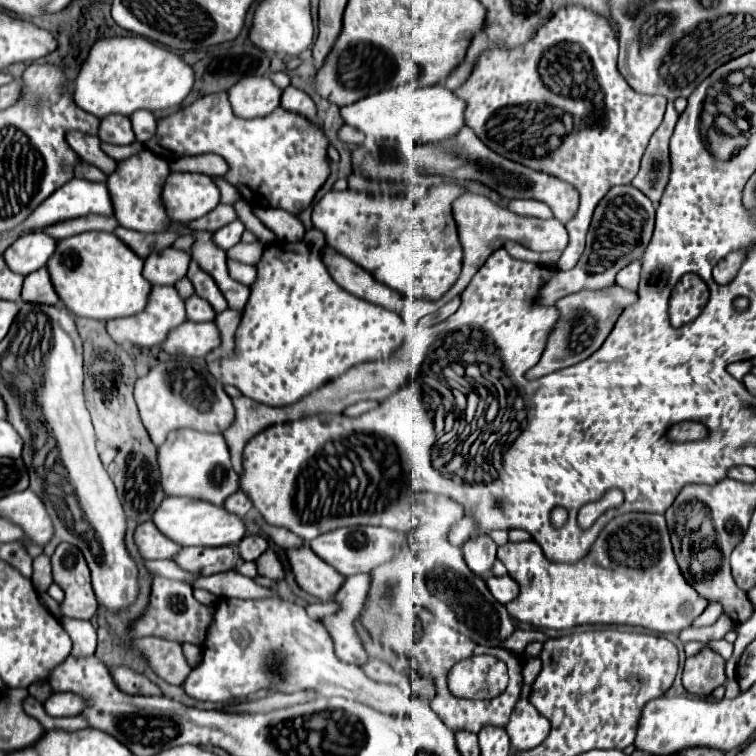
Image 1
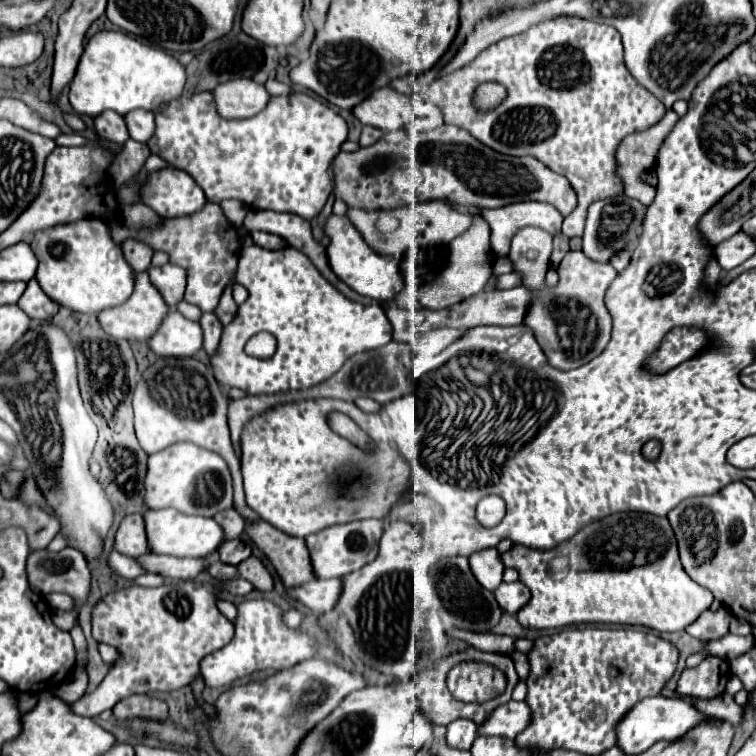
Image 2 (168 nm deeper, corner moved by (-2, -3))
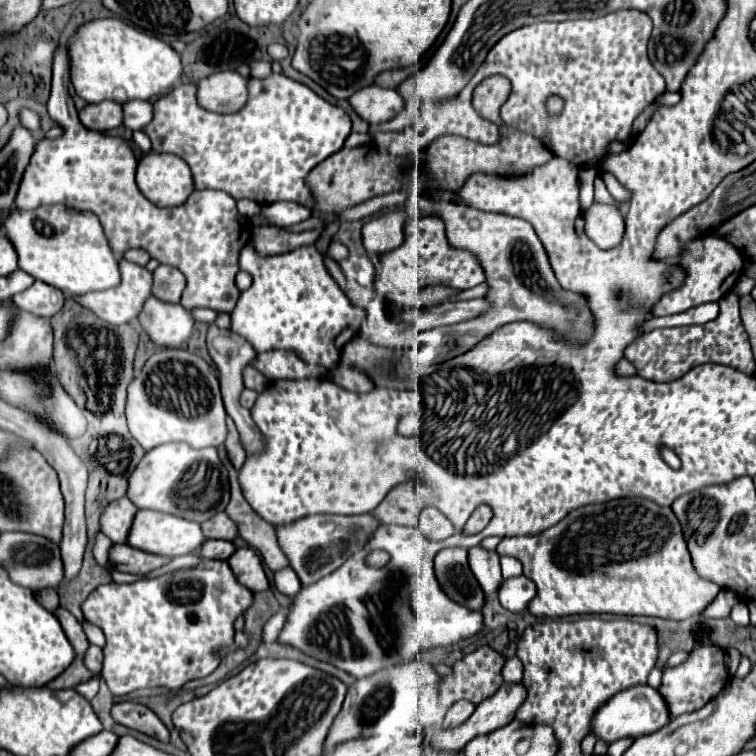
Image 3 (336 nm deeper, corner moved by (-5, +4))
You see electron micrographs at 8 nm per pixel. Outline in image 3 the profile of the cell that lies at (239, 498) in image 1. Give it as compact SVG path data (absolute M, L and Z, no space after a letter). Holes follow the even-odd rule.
M215 513L211 519L207 519L203 525L203 533L207 539L227 539L233 541L237 537L237 525L227 517L227 513Z

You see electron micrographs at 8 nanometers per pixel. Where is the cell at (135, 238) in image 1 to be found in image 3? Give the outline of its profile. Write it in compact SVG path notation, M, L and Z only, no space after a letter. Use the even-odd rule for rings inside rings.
M127 249L123 253L123 259L131 261L131 263L137 263L137 265L145 265L151 257L149 257L149 253L145 249Z

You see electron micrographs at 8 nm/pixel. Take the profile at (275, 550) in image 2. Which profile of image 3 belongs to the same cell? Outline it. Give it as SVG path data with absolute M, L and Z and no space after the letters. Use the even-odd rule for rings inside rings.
M231 469L231 501L227 505L227 515L237 523L239 527L239 535L261 553L263 561L267 563L267 567L271 571L281 571L285 567L289 567L289 559L283 553L283 549L279 547L277 541L277 531L273 525L269 525L267 521L263 521L253 509L251 505L247 505L241 485L237 481L237 471Z

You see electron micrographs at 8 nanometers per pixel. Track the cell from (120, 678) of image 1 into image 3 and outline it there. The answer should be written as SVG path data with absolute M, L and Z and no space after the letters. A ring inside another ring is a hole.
M129 701L129 703L113 705L111 717L129 729L157 737L159 741L165 741L165 743L169 741L169 729L165 727L165 723L149 707L145 707L141 703Z

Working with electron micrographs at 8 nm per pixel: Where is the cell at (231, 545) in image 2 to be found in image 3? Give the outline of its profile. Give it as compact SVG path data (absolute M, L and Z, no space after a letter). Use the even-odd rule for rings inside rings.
M209 539L205 541L205 545L201 545L199 555L205 559L229 559L231 553L235 553L235 545L231 541L223 541L223 539Z

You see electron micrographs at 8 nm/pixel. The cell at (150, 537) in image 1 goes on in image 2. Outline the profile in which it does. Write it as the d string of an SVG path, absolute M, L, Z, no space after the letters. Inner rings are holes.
M126 514L118 526L118 532L114 536L114 550L118 550L124 556L138 558L142 554L148 554L148 540L144 530L142 514Z

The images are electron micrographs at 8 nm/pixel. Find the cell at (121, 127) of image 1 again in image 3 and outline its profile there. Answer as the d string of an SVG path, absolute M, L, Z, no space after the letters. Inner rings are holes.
M113 101L95 103L95 105L87 105L85 109L81 109L79 119L87 129L109 131L109 129L117 129L123 125L123 109L119 103L113 103Z

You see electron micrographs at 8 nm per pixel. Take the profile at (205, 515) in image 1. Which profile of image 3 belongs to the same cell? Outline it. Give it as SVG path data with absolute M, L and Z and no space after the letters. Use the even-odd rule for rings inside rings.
M137 511L131 533L127 543L135 549L155 553L155 555L165 555L165 557L177 557L177 555L187 555L187 553L197 553L199 547L205 543L201 525L183 517L175 517L171 513L163 511Z

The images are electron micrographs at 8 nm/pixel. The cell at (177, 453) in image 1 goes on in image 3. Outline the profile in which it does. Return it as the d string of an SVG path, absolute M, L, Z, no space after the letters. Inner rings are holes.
M167 443L145 453L143 461L131 473L127 497L139 509L165 511L203 523L215 513L225 511L229 503L229 477L215 447L191 449L183 443Z

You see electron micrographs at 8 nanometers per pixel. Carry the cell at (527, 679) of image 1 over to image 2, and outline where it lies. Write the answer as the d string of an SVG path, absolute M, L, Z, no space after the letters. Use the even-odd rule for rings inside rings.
M515 650L511 657L519 678L525 681L530 669L527 655Z

